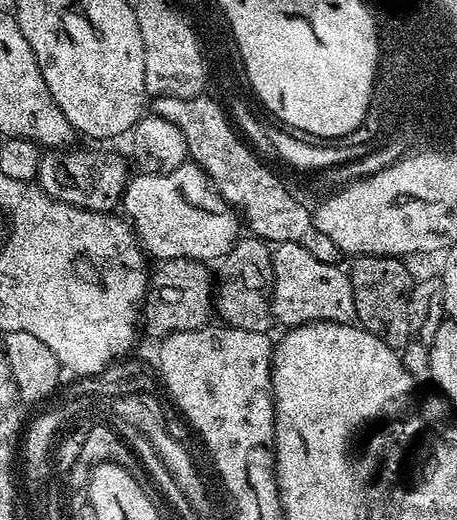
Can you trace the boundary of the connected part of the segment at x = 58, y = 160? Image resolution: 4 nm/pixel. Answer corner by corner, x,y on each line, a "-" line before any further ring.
74,148
43,152
37,177
39,189
57,202
65,202
69,206
94,212
115,212
120,207
124,190
127,189
128,161
123,161
115,152
98,152
95,148

